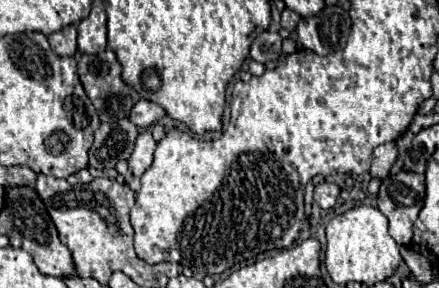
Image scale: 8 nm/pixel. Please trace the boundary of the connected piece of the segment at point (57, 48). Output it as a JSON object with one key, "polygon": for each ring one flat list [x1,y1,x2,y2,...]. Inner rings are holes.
{"polygon":[[68,25,56,33,50,33,48,41,56,55,62,55,62,57,74,55,76,53,76,27]]}

